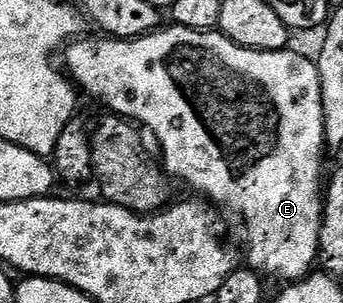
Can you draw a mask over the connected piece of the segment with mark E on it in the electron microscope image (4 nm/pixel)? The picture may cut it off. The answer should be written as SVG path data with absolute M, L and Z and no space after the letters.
M178 26L170 27L160 27L154 32L148 32L145 36L137 36L134 40L76 39L74 42L68 43L65 48L68 68L66 71L69 73L70 79L82 91L84 88L89 95L99 96L101 103L108 104L111 107L108 109L114 115L128 117L142 124L143 127L153 130L153 134L159 140L161 163L168 177L174 178L176 181L178 181L177 179L184 180L195 191L192 193L202 194L212 205L218 206L224 213L226 213L225 211L232 212L239 219L239 224L243 227L243 240L247 243L245 260L250 267L267 278L280 276L283 282L302 280L316 267L319 259L319 235L323 225L323 201L325 199L325 174L323 178L325 122L323 121L323 106L321 104L321 82L319 81L319 69L316 61L314 59L306 60L305 57L291 52L292 50L258 52L242 48L218 30L198 32Z

